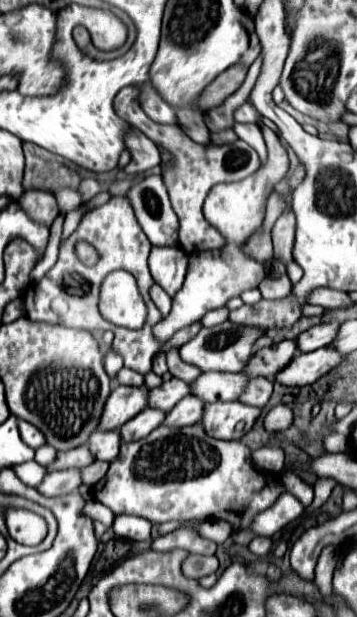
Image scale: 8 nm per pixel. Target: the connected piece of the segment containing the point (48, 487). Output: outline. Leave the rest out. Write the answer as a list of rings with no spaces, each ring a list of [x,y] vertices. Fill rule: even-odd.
[[[69,468],[69,470],[57,470],[47,474],[37,490],[45,496],[61,496],[61,494],[77,492],[81,484],[83,484],[81,472],[77,468]]]

